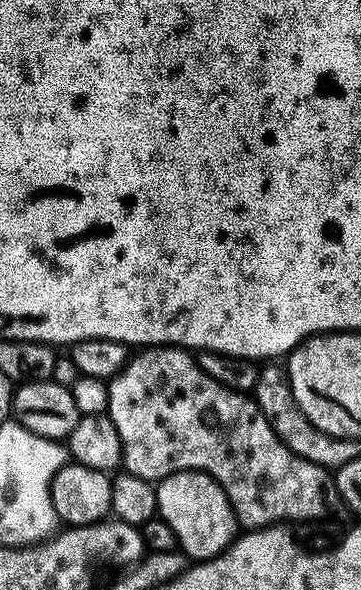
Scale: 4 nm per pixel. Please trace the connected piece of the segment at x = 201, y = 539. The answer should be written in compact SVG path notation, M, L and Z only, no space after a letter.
M193 469L171 473L155 485L155 494L158 516L177 531L179 549L188 558L196 562L210 561L235 540L237 522L233 507L223 488L207 473Z

